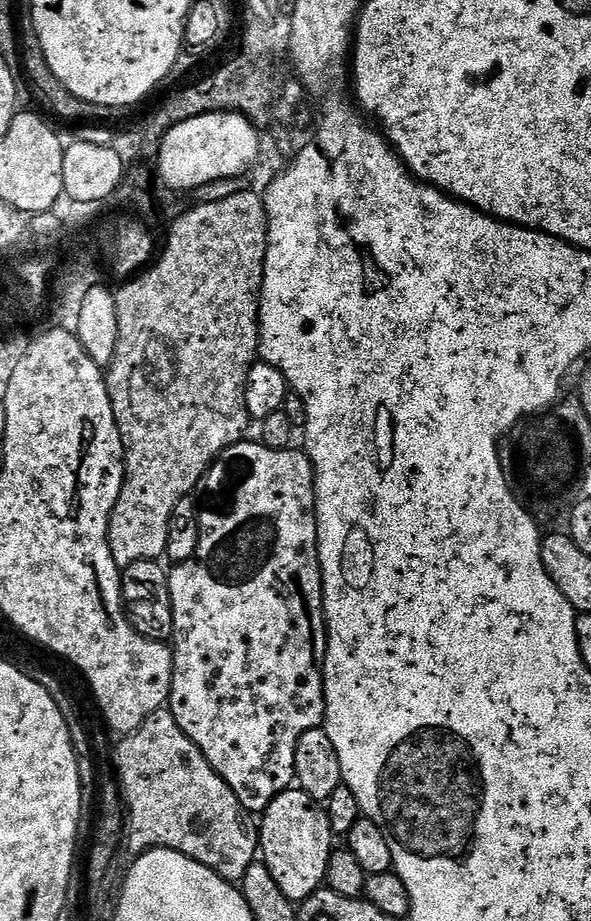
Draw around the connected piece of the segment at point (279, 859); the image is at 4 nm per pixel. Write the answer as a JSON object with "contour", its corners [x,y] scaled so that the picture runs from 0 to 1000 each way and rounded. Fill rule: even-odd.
{"contour":[[[489,858],[455,874],[450,888],[455,890],[453,899],[460,902],[457,941],[487,976],[506,979],[531,972],[541,963],[548,964],[565,928],[565,904],[557,883],[519,860]]]}

